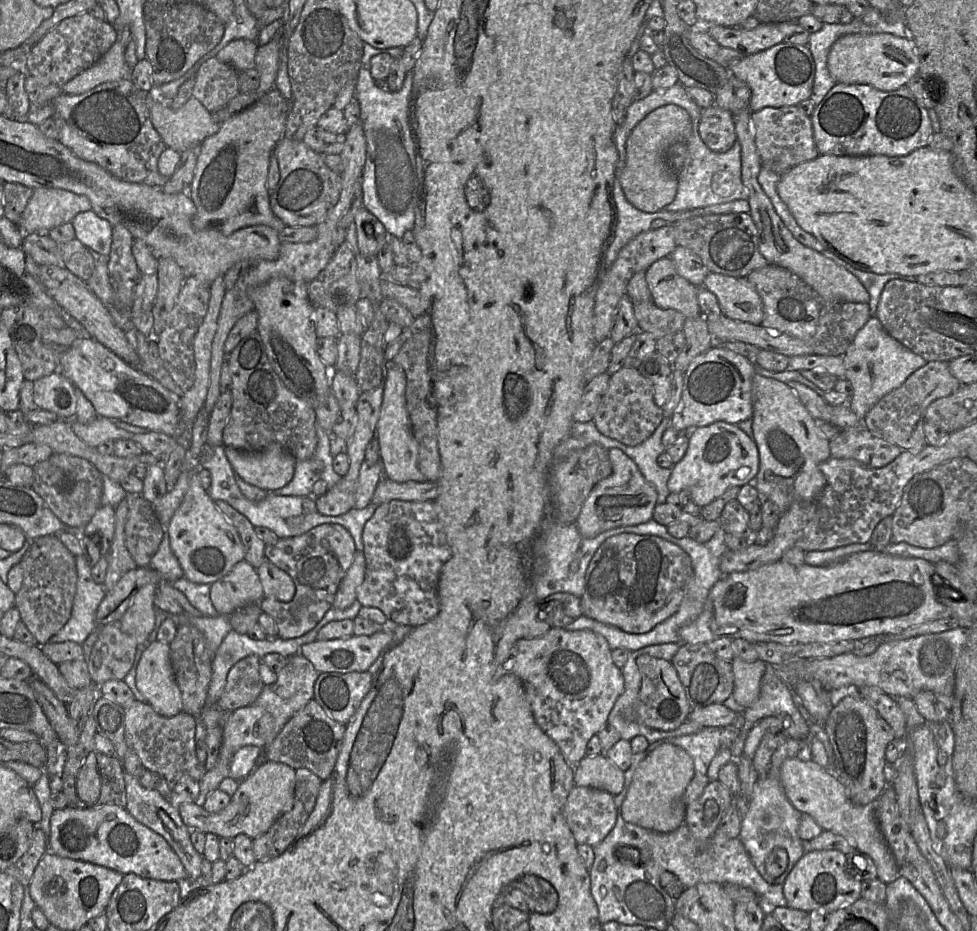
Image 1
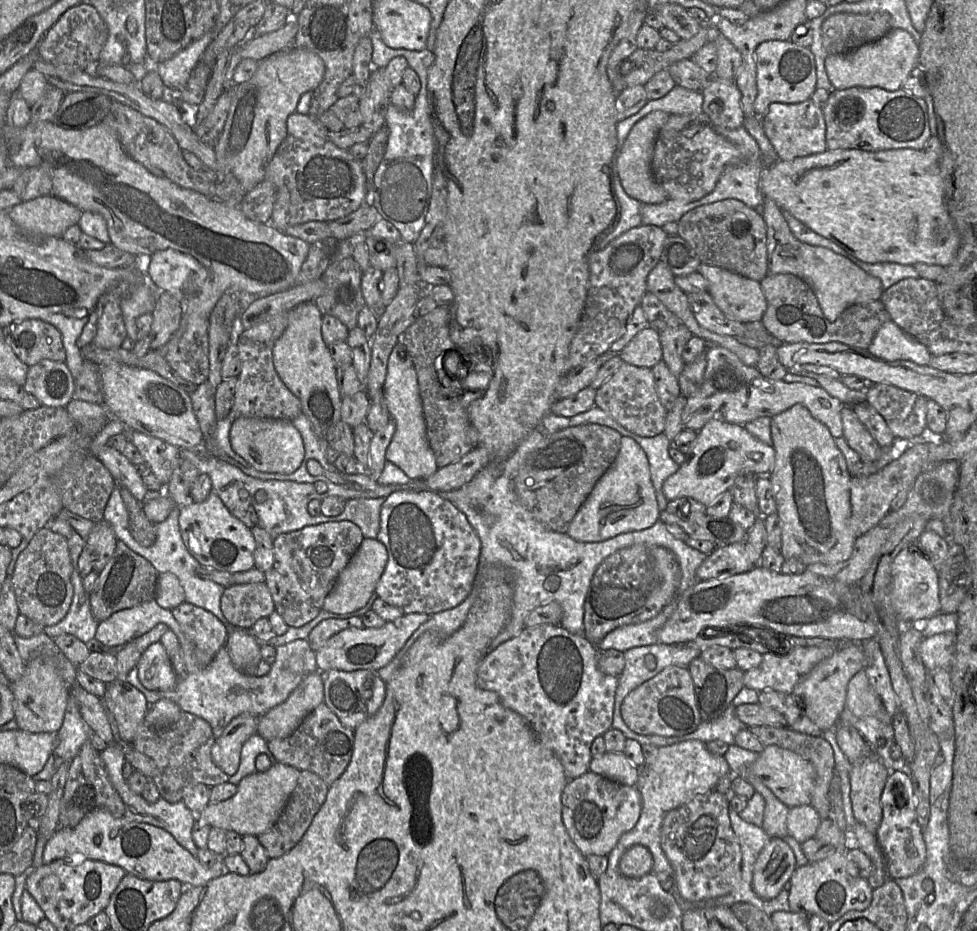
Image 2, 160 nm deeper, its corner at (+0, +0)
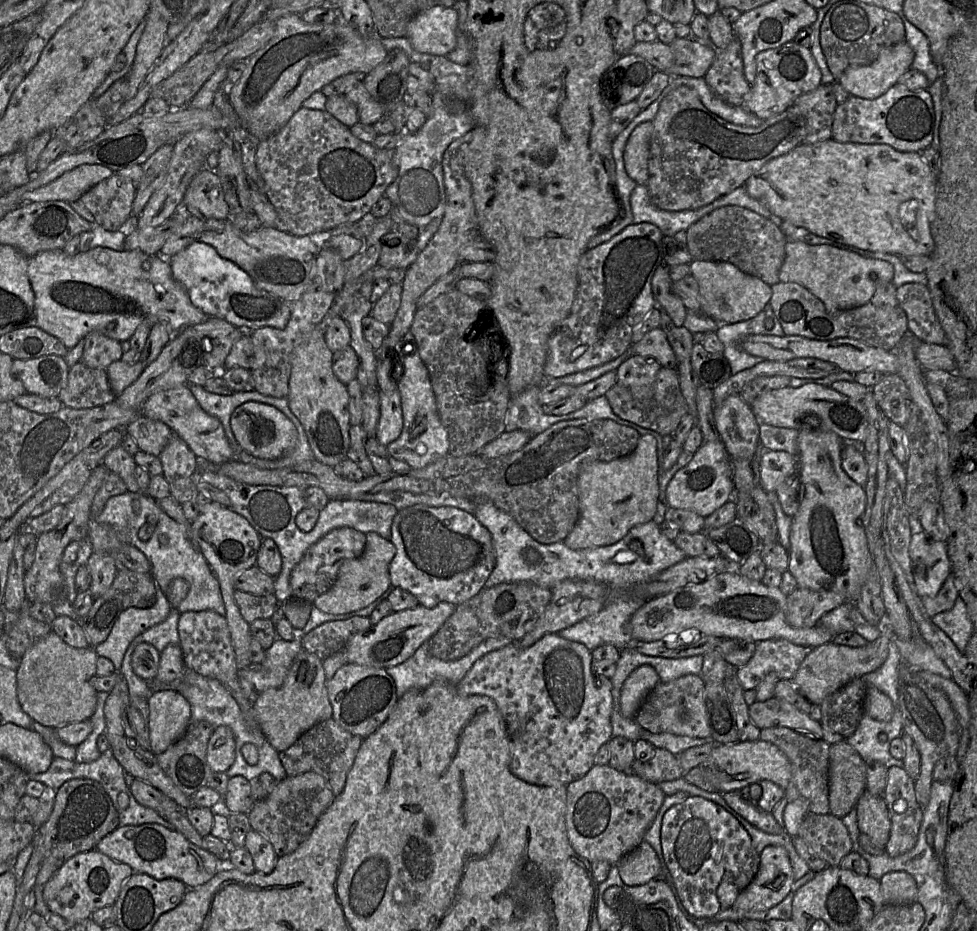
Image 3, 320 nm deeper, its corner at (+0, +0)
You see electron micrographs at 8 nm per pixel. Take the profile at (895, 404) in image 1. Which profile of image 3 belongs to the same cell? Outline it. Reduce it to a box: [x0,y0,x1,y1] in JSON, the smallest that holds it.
[871,373,912,427]

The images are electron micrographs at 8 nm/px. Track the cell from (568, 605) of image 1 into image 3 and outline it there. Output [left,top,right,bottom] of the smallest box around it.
[427,581,551,661]

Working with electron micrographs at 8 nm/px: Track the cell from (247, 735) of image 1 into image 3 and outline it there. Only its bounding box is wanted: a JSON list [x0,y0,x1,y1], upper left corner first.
[206,726,235,772]

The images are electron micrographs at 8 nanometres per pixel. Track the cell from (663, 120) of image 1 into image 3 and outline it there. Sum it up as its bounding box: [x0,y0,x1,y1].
[623,122,653,185]

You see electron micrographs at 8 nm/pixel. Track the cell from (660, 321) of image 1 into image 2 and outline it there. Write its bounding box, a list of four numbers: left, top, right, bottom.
[659,324,691,378]

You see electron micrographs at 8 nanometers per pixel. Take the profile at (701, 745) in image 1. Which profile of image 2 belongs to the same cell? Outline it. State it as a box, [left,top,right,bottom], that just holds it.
[615,740,731,868]

